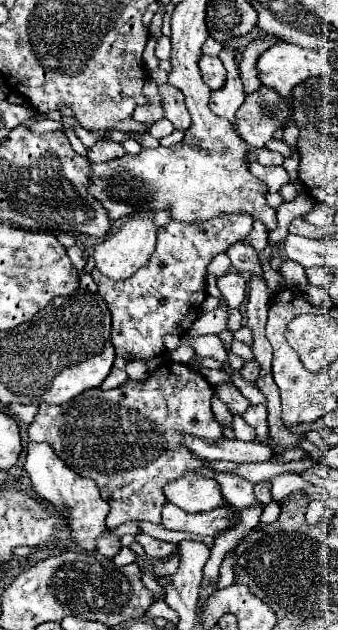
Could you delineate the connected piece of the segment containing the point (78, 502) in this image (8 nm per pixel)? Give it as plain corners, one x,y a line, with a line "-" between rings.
29,443
25,469
27,469
29,477
31,477
31,485
33,485
35,493
45,503
49,503
55,509
67,509
69,511
67,527
69,527
69,533
71,533
75,545
85,549
85,551
95,551
95,539
99,537
99,533
103,533
107,529
105,527
105,517
109,513
109,505
101,499
95,481
79,477
75,471
71,471
53,453
53,449
49,445
45,445
45,443

